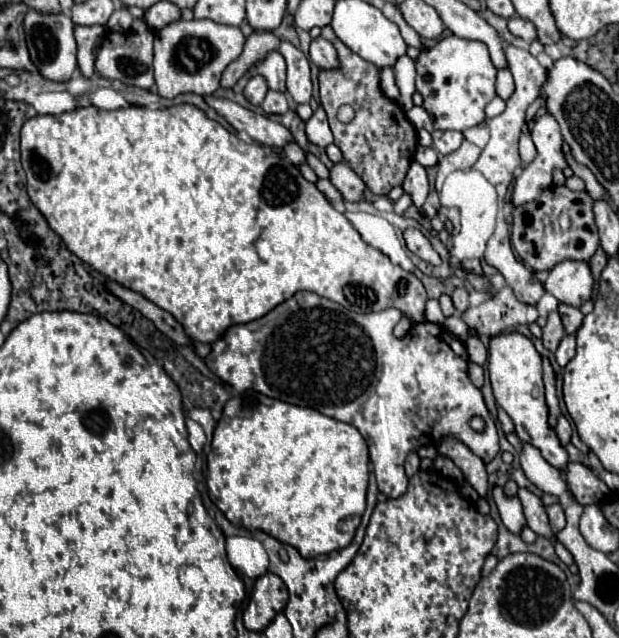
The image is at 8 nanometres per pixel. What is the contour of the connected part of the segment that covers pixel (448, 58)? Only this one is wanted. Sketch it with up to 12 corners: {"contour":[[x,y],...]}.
{"contour":[[443,38],[417,60],[439,130],[485,120],[495,66],[483,42]]}

